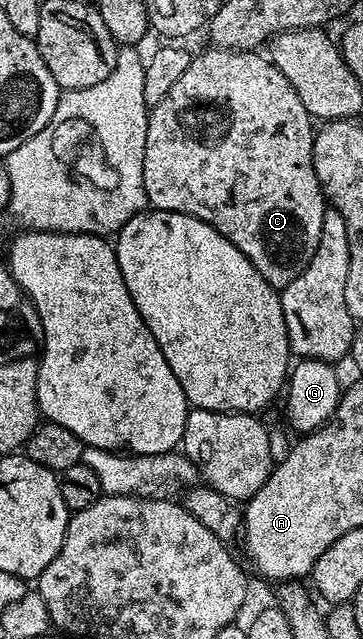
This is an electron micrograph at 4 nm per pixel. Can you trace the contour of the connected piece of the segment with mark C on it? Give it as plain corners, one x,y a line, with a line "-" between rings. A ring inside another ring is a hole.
210,46
207,49
207,52
202,52
199,56
195,55
191,59
188,70
184,70
184,75
176,81
176,86
172,86
172,90
168,90
164,102
153,105
149,109
150,121
146,127
146,145
144,146
146,202
151,209
159,212
188,214
202,220
205,224
211,224
216,231
224,234
224,238
228,238
228,242
232,242
232,246
236,246
236,250
240,250
240,254
244,254
244,258
248,258
248,262
252,262
254,269
272,287
281,290
296,278
300,278
300,274
304,274
304,270
308,270
308,266
316,254
316,246
320,246
320,234
324,226
324,214
328,207
328,201
322,192
314,169
316,124
304,106
304,102
300,102
300,94
296,94
292,82
288,82
288,78
284,78
284,74
280,74
277,66
265,55
254,50
239,52
232,48
217,46

